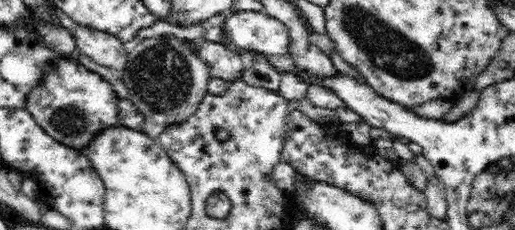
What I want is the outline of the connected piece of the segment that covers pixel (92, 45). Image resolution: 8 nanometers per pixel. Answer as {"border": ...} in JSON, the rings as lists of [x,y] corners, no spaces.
{"border":[[[77,24],[74,39],[78,50],[89,56],[93,62],[113,70],[126,68],[129,46],[116,36]]]}

